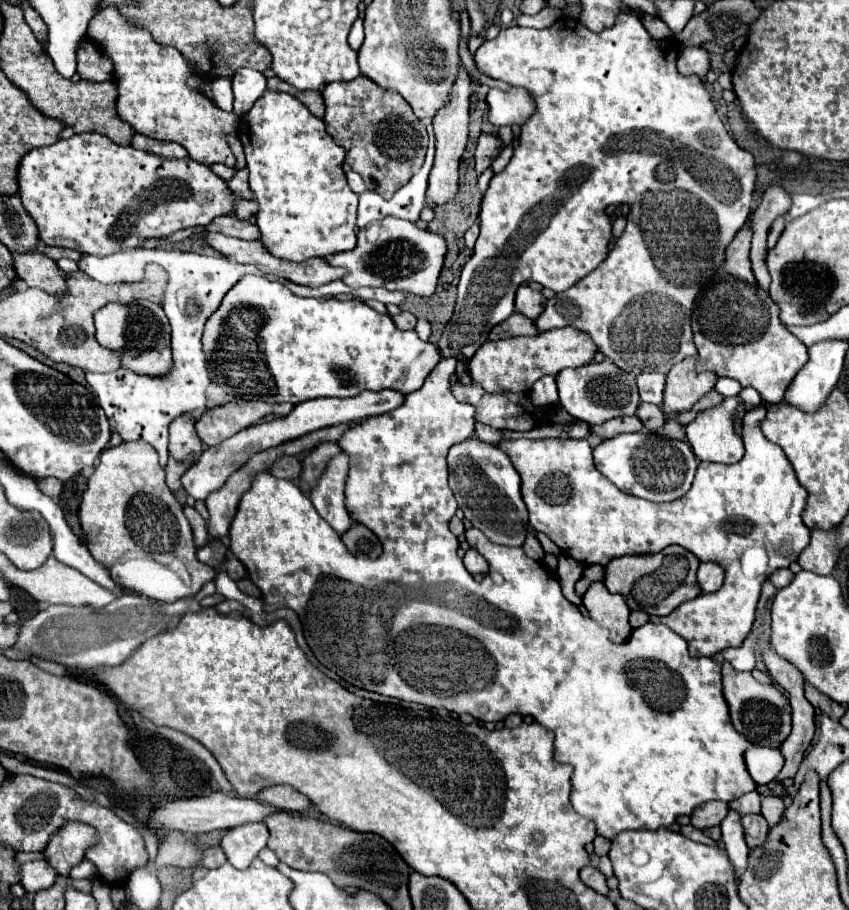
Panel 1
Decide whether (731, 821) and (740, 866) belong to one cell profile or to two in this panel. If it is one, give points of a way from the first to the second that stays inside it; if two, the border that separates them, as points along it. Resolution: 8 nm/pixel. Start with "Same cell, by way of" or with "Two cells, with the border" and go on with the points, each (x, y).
Same cell, by way of (735, 843)

